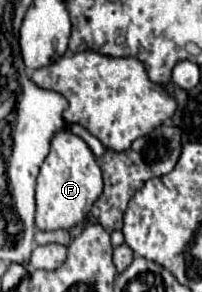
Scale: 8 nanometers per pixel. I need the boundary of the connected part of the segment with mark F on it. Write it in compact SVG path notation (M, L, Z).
M68 129L58 131L50 141L50 153L36 181L36 227L42 231L70 229L84 221L92 203L102 193L102 171L90 147Z

